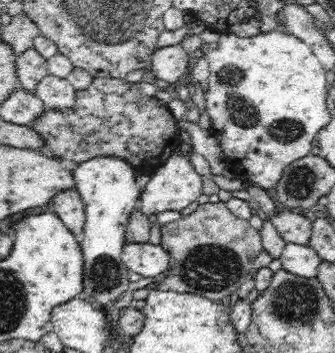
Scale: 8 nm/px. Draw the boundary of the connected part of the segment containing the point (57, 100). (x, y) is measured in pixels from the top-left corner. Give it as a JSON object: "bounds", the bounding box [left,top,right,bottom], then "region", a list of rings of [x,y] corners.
{"bounds":[35,74,77,111],"region":[[[48,74],[40,80],[35,95],[43,102],[46,110],[64,111],[73,108],[76,104],[77,91],[67,78]]]}

